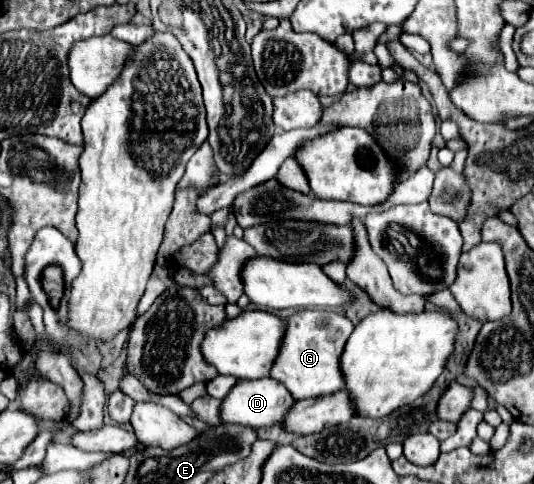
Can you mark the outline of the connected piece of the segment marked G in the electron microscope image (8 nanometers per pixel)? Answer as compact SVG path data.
M301 310L287 320L287 332L281 352L271 368L271 378L283 382L295 400L315 398L343 390L341 354L343 346L353 332L353 324L347 316L329 310Z

